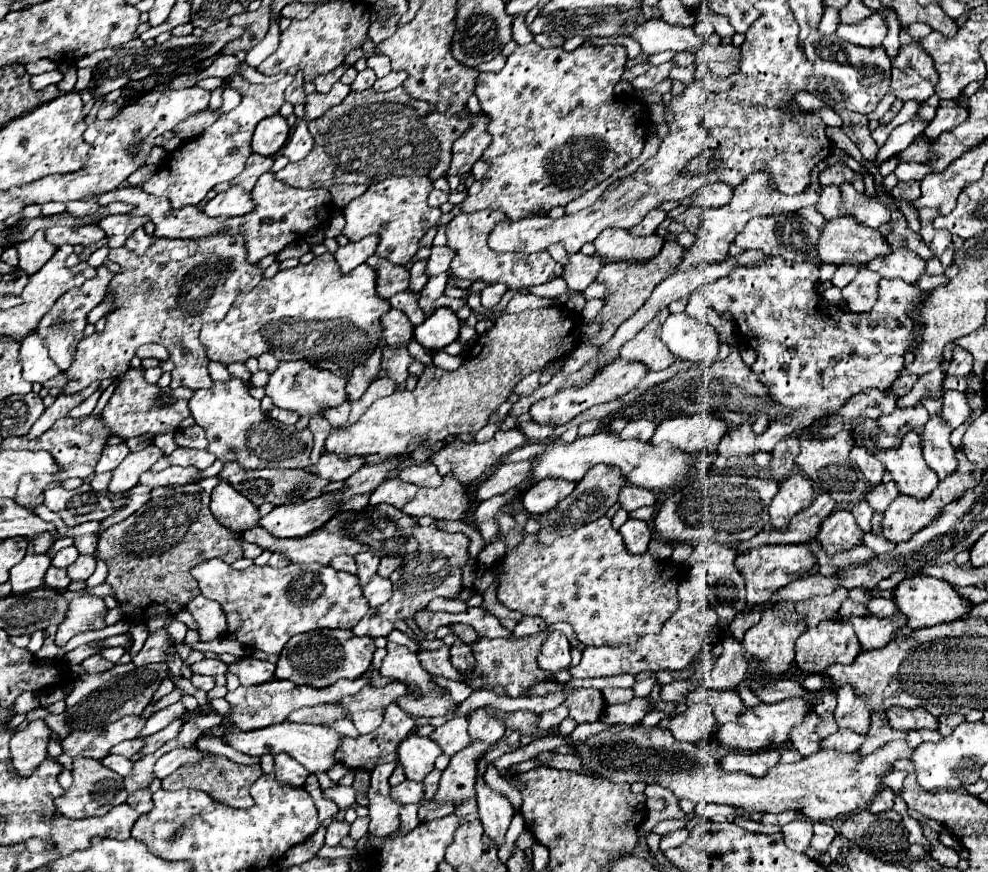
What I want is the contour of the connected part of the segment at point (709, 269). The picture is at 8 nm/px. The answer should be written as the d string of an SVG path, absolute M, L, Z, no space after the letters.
M746 250L744 254L740 254L740 256L736 256L736 258L734 258L734 256L728 256L722 264L698 266L698 268L690 268L690 270L686 270L686 272L678 272L678 274L668 276L664 282L660 282L660 284L654 288L654 292L652 292L652 296L648 298L648 302L646 302L632 318L628 318L604 346L600 346L600 352L598 352L596 360L584 364L578 372L570 374L570 376L566 378L566 382L562 384L560 390L570 388L570 386L578 388L578 386L584 386L584 382L590 382L590 378L592 378L594 374L598 374L598 370L602 370L602 366L608 366L610 362L614 362L614 360L620 356L620 348L622 348L630 338L634 338L634 334L638 334L638 330L642 330L642 326L646 326L646 322L650 322L650 320L652 320L660 310L664 310L672 300L678 300L678 298L682 298L682 296L690 296L696 288L700 288L700 286L704 286L704 284L708 284L708 282L714 282L714 280L726 276L726 272L730 272L730 270L742 266L742 264L744 264L744 266L756 266L756 262L758 262L758 260L764 260L764 258L766 258L766 254L762 254L760 250Z

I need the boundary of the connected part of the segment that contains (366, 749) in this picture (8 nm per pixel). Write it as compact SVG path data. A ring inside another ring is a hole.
M396 702L392 706L386 706L386 714L382 720L382 726L370 734L358 736L358 738L342 738L342 746L338 746L338 762L352 768L352 770L372 770L374 766L380 766L384 762L396 762L398 760L398 744L414 730L414 718L406 714Z

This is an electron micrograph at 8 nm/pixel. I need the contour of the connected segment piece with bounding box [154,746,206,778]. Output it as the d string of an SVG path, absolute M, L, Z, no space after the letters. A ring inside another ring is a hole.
M196 746L192 748L176 748L168 754L164 754L162 758L158 758L154 772L158 778L166 778L168 774L172 774L176 768L190 764L190 762L198 762L198 758L204 758L206 752L200 752Z

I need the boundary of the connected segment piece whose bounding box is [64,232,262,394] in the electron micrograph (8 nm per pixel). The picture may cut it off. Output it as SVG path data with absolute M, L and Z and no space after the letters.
M224 232L224 234L200 238L200 240L168 240L168 238L158 240L156 238L154 246L150 246L146 254L140 254L140 256L130 254L130 250L122 246L122 248L110 250L108 260L120 264L120 272L114 274L110 282L110 290L114 290L116 302L112 310L106 314L104 332L92 334L78 344L74 364L66 372L70 376L70 382L64 388L64 394L76 394L84 390L88 384L92 384L94 380L116 378L124 374L130 368L130 360L136 356L138 346L142 344L162 344L168 350L170 360L176 366L172 370L170 388L180 388L180 386L186 386L192 390L210 388L214 382L208 374L210 360L206 356L206 348L198 340L200 328L204 322L208 324L208 322L222 320L228 314L236 296L240 292L250 292L262 280L262 270L246 260L246 248L244 248L242 236Z

